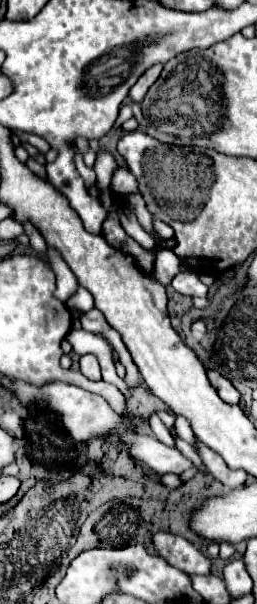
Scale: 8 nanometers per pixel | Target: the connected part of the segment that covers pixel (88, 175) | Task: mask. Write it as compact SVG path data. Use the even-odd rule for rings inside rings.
M71 144L71 150L75 152L75 156L73 156L73 162L75 162L75 166L85 181L86 188L89 188L91 184L94 184L96 181L96 174L92 168L88 168L84 161L82 155L79 153L79 150L77 150L77 146L75 144Z

